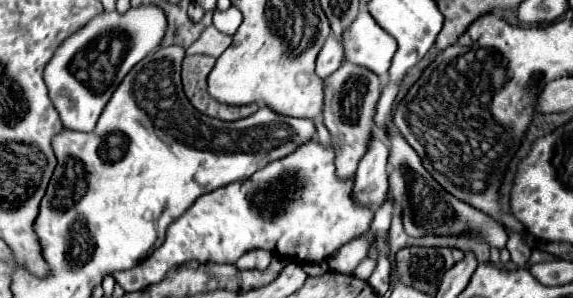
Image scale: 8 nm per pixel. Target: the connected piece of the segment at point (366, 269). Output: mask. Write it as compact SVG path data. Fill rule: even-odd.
M363 259L355 269L353 269L353 275L355 277L359 277L359 279L363 279L363 281L367 281L369 279L369 275L373 273L373 269L375 269L375 263L373 263L373 259Z

